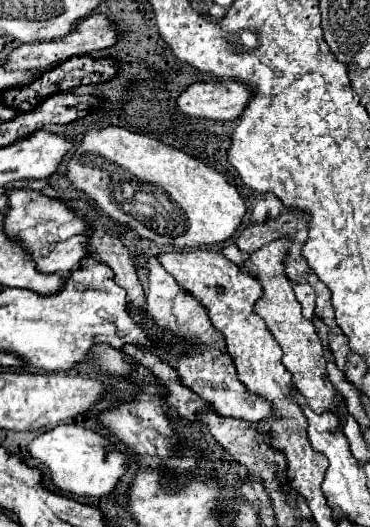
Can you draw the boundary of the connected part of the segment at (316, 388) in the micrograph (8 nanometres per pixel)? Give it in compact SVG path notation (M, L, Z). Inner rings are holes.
M290 235L278 237L276 241L266 243L262 249L258 249L258 253L254 251L248 255L248 259L240 265L240 269L252 273L264 287L264 295L262 295L262 299L256 301L254 311L266 321L276 343L282 347L282 353L284 353L282 363L292 373L292 381L294 381L296 389L306 397L308 407L316 413L336 411L336 403L334 403L334 391L336 389L326 379L326 359L324 359L322 343L316 335L314 325L308 319L304 319L302 307L294 297L292 283L288 281L288 277L284 273L284 259L292 247L290 243L292 243Z

